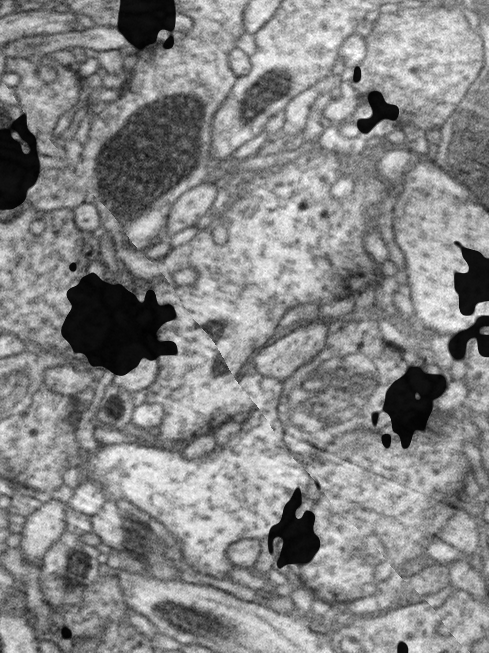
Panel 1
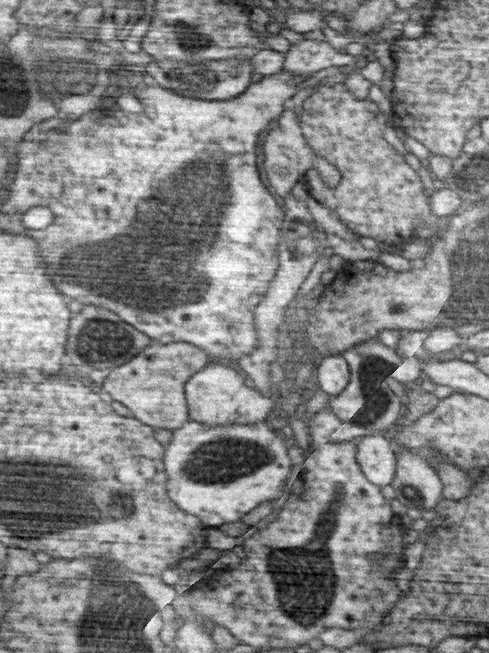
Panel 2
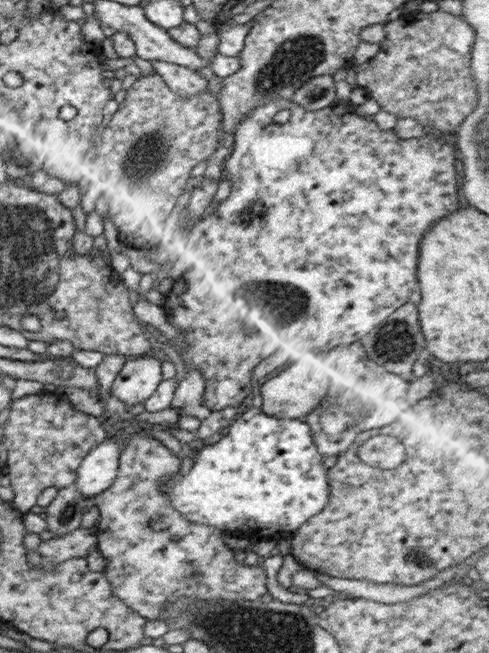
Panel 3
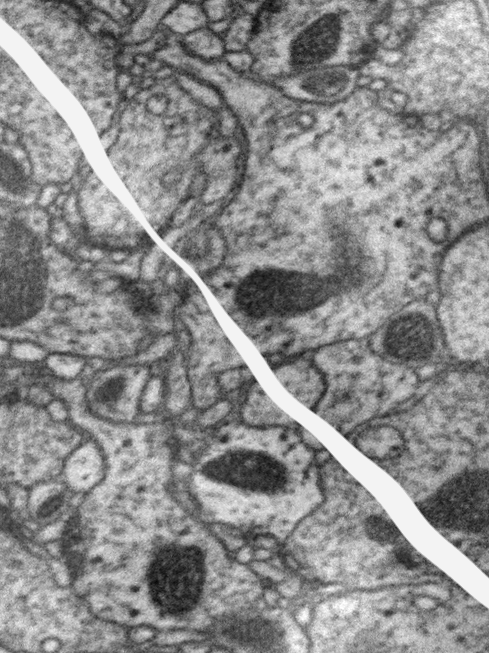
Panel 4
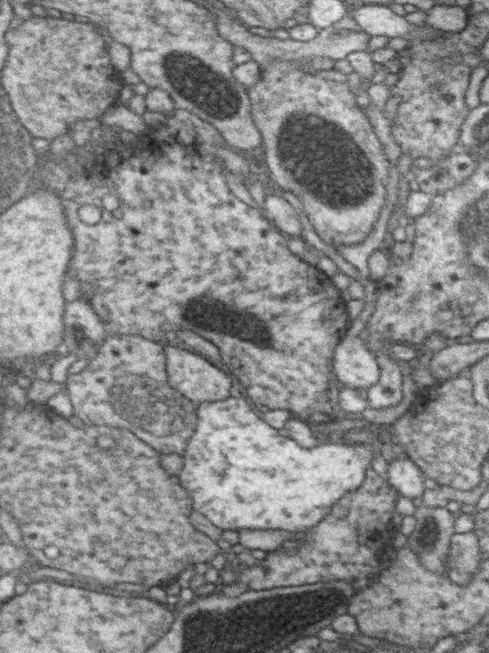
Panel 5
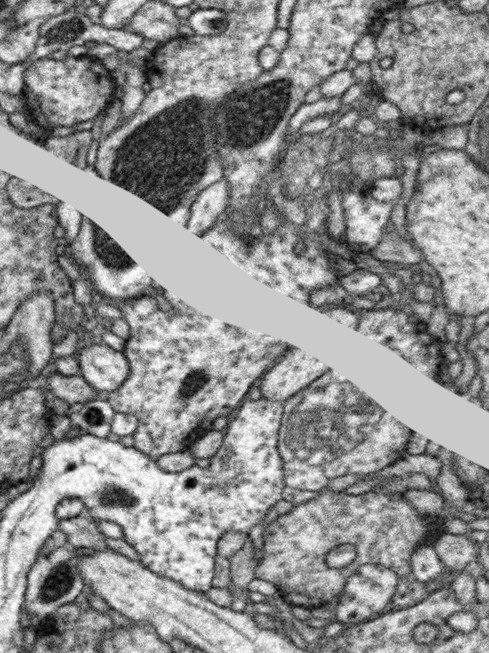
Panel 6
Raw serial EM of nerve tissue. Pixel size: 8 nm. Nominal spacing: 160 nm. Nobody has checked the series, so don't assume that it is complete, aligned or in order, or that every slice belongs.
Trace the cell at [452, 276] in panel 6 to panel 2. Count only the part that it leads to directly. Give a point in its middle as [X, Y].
[12, 316]

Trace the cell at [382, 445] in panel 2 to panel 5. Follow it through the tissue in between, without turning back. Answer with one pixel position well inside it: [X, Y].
[404, 475]

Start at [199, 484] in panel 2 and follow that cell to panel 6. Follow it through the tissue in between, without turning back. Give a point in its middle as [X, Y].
[171, 520]

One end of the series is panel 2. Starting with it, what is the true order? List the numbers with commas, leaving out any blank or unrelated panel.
2, 4, 3, 5, 1, 6

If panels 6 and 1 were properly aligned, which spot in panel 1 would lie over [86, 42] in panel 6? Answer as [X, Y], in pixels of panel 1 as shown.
[64, 49]

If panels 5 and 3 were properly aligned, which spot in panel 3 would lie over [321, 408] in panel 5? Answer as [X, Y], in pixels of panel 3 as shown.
[174, 413]

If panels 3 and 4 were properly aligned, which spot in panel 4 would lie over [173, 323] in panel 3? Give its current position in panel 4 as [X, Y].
[163, 321]

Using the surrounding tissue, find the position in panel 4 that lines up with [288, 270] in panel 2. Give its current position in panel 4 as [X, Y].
[210, 278]

